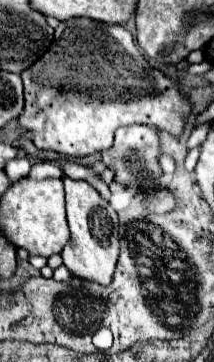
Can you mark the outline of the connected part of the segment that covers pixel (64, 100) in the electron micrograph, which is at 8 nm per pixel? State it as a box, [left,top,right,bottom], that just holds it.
[19,19,191,157]

